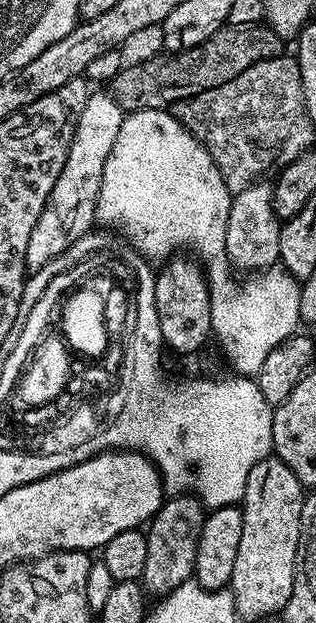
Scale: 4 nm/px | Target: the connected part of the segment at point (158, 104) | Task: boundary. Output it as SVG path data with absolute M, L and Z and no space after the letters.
M225 25L217 33L213 33L213 37L209 37L195 47L185 47L182 51L155 55L152 59L145 60L144 63L133 64L132 67L125 68L126 66L124 66L118 72L120 75L114 76L116 79L111 85L111 91L115 96L117 105L121 105L124 113L167 109L172 103L182 99L191 99L194 95L200 95L206 91L215 91L221 85L242 77L245 72L250 71L251 66L255 63L262 63L265 59L280 58L284 54L283 47L285 47L284 40L280 39L277 32L272 31L270 26L232 27Z

